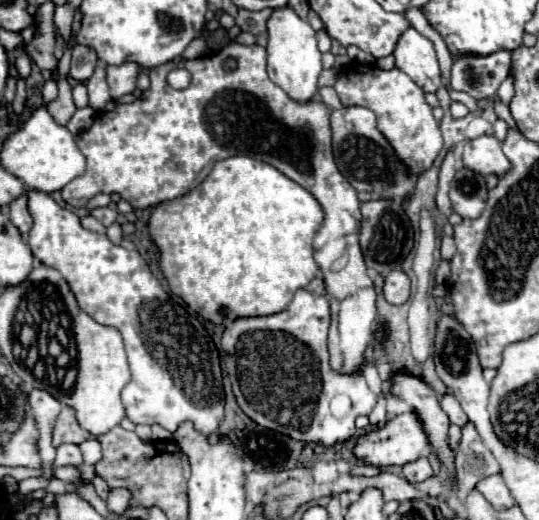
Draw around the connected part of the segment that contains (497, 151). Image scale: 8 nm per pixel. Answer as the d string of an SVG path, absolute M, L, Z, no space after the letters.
M480 136L468 140L464 144L464 166L476 170L476 174L496 174L498 178L512 170L512 164L502 152L502 144L494 136Z

